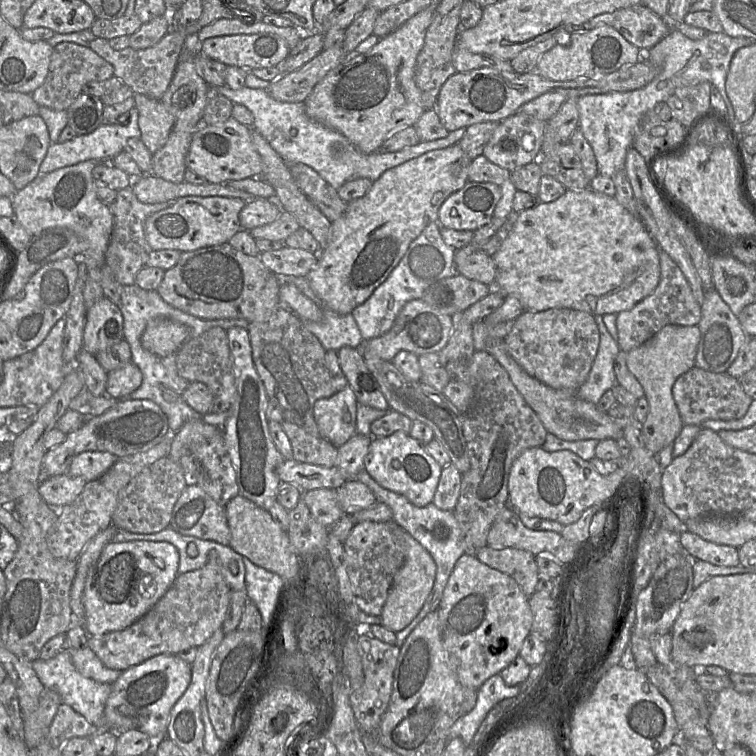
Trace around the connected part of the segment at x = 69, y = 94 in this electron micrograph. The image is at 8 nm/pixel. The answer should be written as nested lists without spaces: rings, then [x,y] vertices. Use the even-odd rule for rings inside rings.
[[[61,42],[54,47],[49,71],[44,83],[31,93],[34,101],[52,110],[67,110],[91,81],[103,81],[114,76],[113,66],[88,46]]]

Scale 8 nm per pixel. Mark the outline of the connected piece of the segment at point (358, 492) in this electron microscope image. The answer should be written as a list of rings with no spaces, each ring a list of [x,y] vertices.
[[[349,479],[337,490],[337,500],[344,514],[352,515],[376,503],[373,492],[361,481]]]

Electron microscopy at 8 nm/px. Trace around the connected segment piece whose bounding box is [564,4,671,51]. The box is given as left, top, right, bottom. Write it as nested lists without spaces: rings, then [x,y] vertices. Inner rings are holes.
[[[643,4],[603,13],[591,18],[583,24],[566,26],[564,30],[569,32],[569,29],[575,27],[582,27],[582,29],[594,29],[599,26],[611,26],[615,28],[628,42],[638,47],[641,51],[650,50],[662,39],[664,39],[671,31],[664,18],[659,17]]]

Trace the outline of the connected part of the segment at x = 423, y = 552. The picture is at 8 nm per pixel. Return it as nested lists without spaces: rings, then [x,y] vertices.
[[[394,521],[389,522],[390,530],[394,535],[396,543],[404,553],[405,560],[393,578],[380,618],[381,625],[397,633],[412,622],[429,597],[435,581],[436,563],[430,553],[407,531]]]

